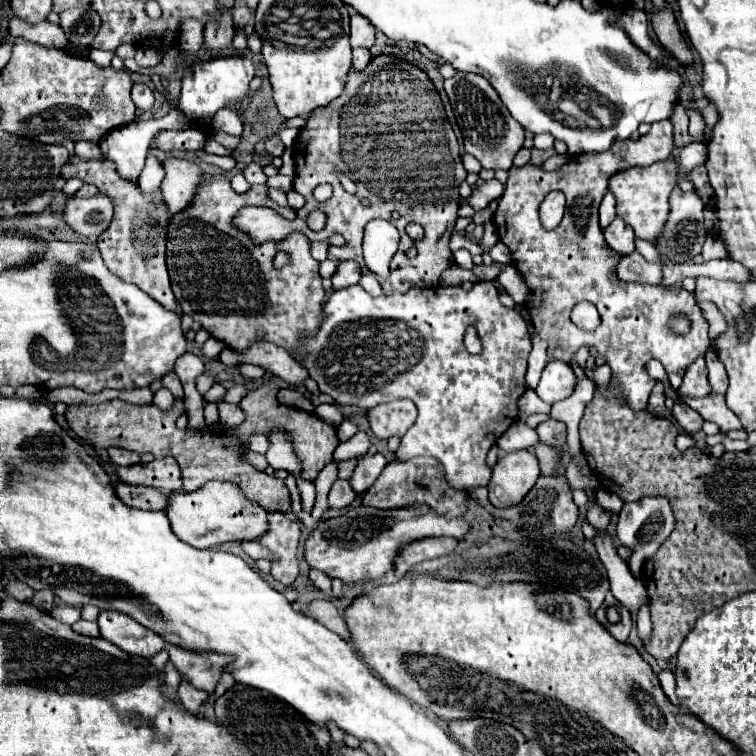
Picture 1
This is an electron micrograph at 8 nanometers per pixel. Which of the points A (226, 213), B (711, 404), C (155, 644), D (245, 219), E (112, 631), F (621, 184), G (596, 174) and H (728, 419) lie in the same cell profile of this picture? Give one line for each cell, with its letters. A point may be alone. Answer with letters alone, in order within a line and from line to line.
A
B H
C E
D
F
G

